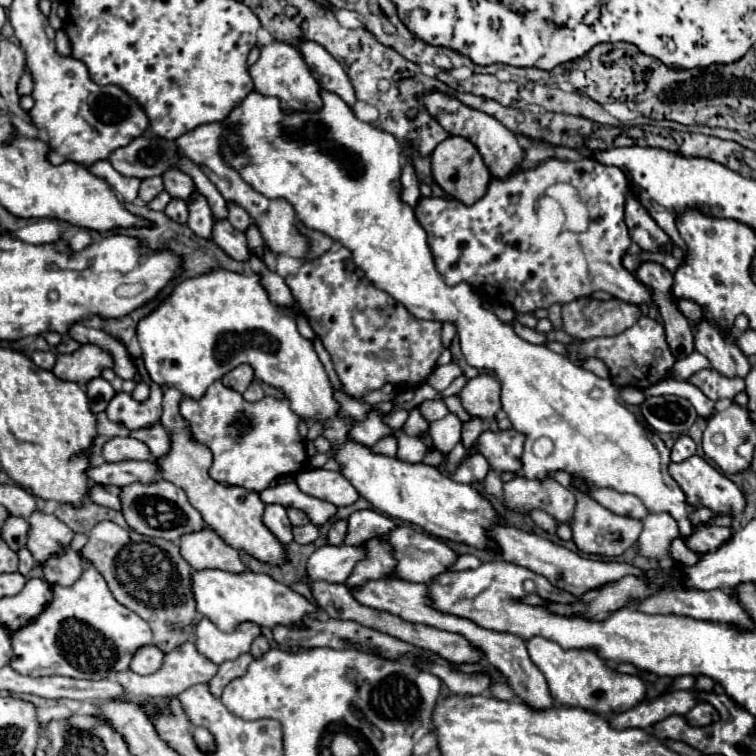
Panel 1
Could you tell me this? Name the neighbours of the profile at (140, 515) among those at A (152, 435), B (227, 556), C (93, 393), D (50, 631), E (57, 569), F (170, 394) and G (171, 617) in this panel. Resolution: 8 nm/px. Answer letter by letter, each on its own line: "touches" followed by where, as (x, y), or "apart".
A: apart
B: touches (190, 532)
C: apart
D: apart
E: apart
F: touches (187, 498)
G: touches (152, 536)

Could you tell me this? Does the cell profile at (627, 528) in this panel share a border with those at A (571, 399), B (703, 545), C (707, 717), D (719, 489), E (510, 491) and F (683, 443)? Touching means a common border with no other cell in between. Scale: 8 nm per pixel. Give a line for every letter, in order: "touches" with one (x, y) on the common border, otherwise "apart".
A: touches (563, 470)
B: apart
C: apart
D: apart
E: touches (569, 490)
F: apart

